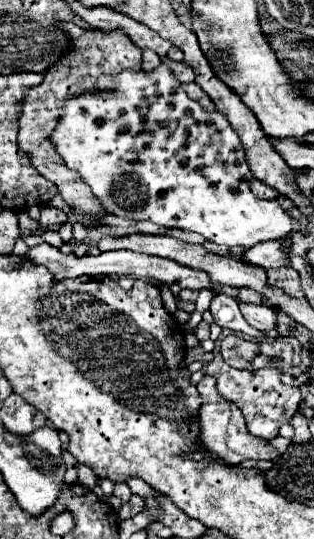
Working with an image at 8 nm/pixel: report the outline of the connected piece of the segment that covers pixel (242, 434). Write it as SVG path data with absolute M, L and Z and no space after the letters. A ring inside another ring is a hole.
M223 401L223 403L201 405L199 425L201 425L201 447L207 449L209 453L217 455L225 463L239 465L247 459L277 459L279 457L279 451L275 447L271 447L267 439L249 435L249 429L245 427L245 417L241 415L241 411L235 403Z

